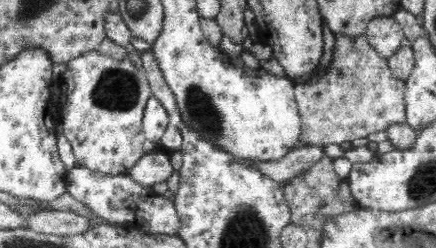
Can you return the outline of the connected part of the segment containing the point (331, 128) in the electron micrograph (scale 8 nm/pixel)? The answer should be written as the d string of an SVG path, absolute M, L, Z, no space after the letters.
M336 35L334 60L328 67L328 74L314 84L294 86L295 102L301 116L300 145L342 144L352 142L355 138L367 138L373 132L387 130L390 124L406 123L406 107L404 102L405 81L395 77L388 64L388 58L383 57L370 45L366 35L354 36Z

